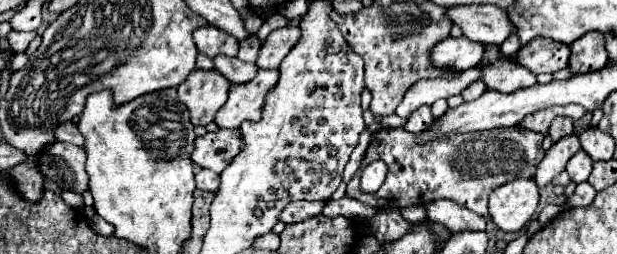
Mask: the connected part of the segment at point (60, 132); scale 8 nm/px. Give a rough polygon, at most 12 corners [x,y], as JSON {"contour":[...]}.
{"contour":[[72,121],[54,127],[56,141],[84,145],[84,137],[72,131]]}

